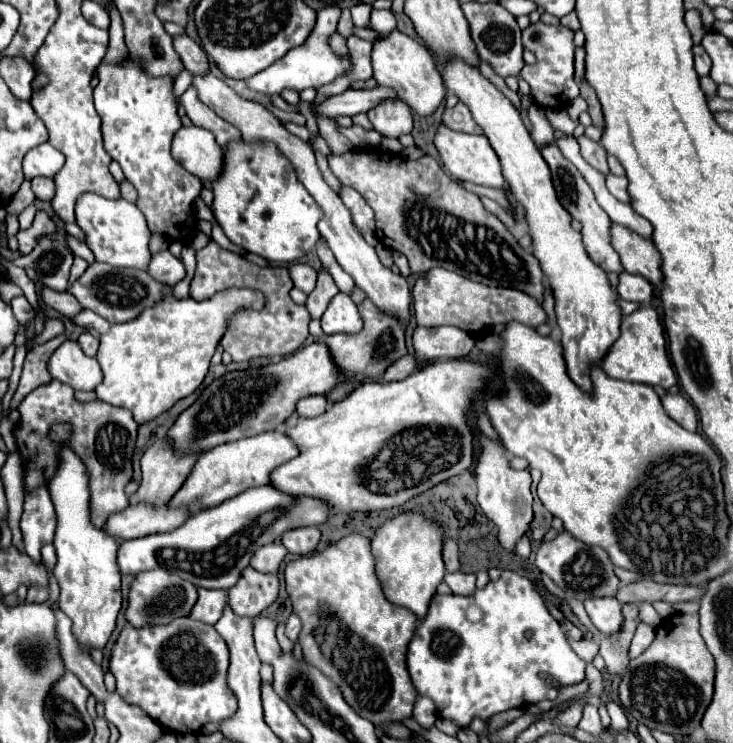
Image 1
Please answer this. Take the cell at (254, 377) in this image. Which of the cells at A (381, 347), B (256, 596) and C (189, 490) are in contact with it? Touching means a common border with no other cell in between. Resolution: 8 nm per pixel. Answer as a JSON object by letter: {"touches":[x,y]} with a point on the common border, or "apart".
{"A":{"touches":[332,360]},"B":"apart","C":{"touches":[239,439]}}

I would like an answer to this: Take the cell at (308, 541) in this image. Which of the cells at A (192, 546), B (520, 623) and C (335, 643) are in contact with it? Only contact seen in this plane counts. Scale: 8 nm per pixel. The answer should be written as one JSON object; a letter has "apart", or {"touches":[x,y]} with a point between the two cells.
{"A":{"touches":[300,526]},"B":"apart","C":{"touches":[308,554]}}

